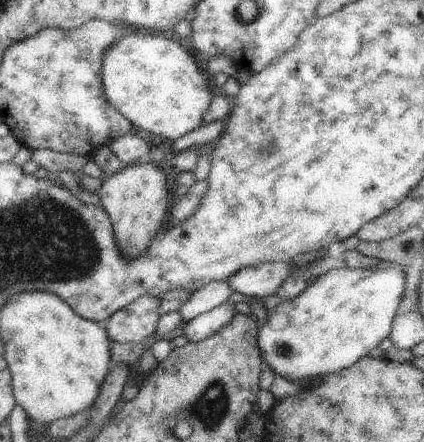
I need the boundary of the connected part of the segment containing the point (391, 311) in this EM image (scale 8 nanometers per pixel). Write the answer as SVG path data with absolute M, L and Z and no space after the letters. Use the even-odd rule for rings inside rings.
M378 260L377 266L366 268L333 268L319 276L313 285L306 287L305 291L302 291L296 298L279 302L279 304L272 310L269 310L266 314L265 319L261 323L260 329L258 329L256 335L256 347L260 351L260 358L265 363L264 369L268 368L271 371L278 373L283 379L293 382L296 379L311 378L312 376L320 376L325 378L328 375L333 375L343 371L344 369L350 368L354 363L357 363L359 359L369 355L371 349L379 346L380 343L390 335L392 330L392 322L395 317L399 315L397 310L399 304L403 301L405 291L406 276L401 266Z

